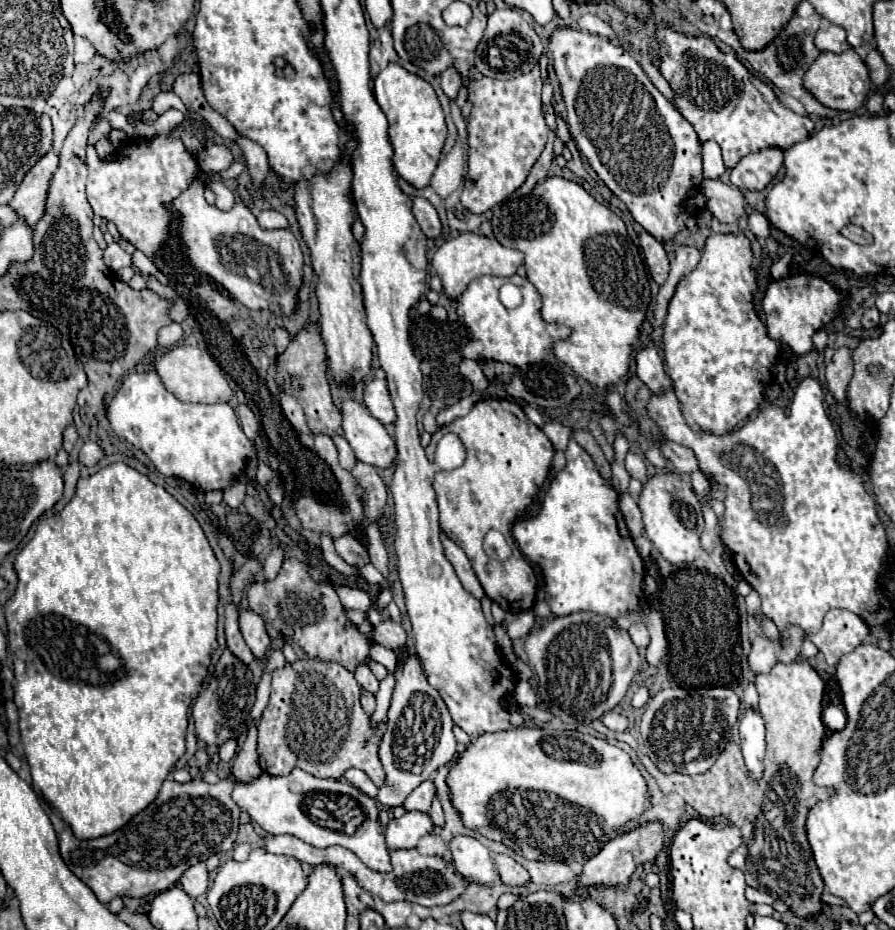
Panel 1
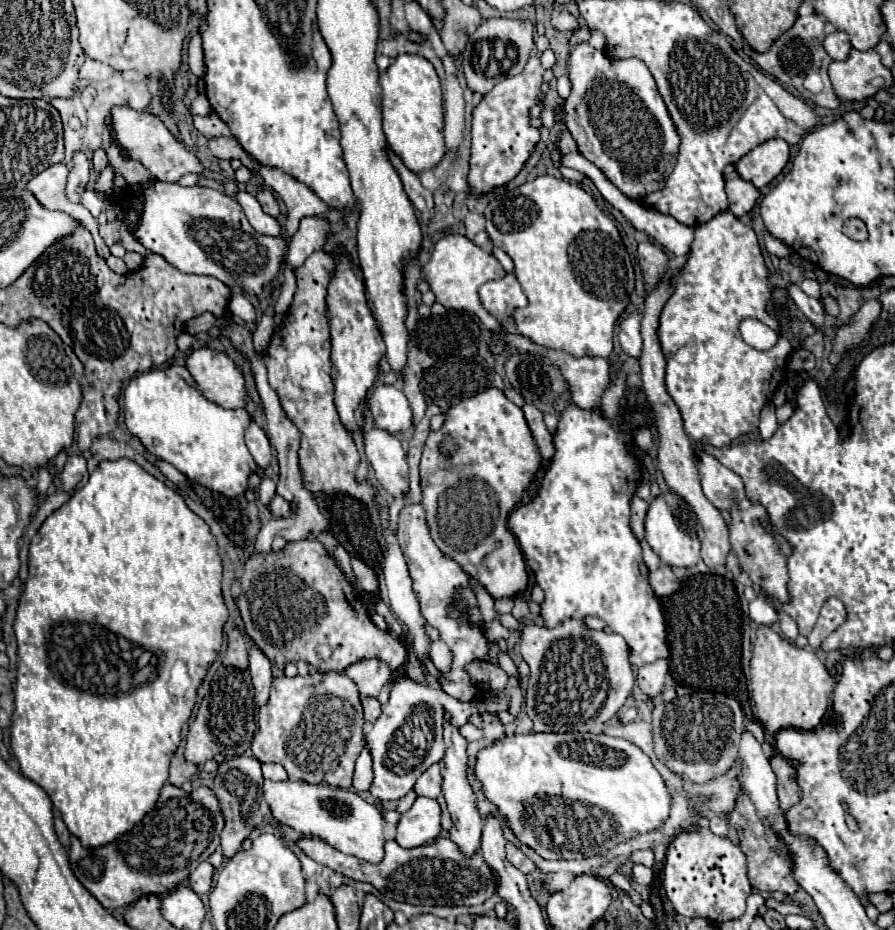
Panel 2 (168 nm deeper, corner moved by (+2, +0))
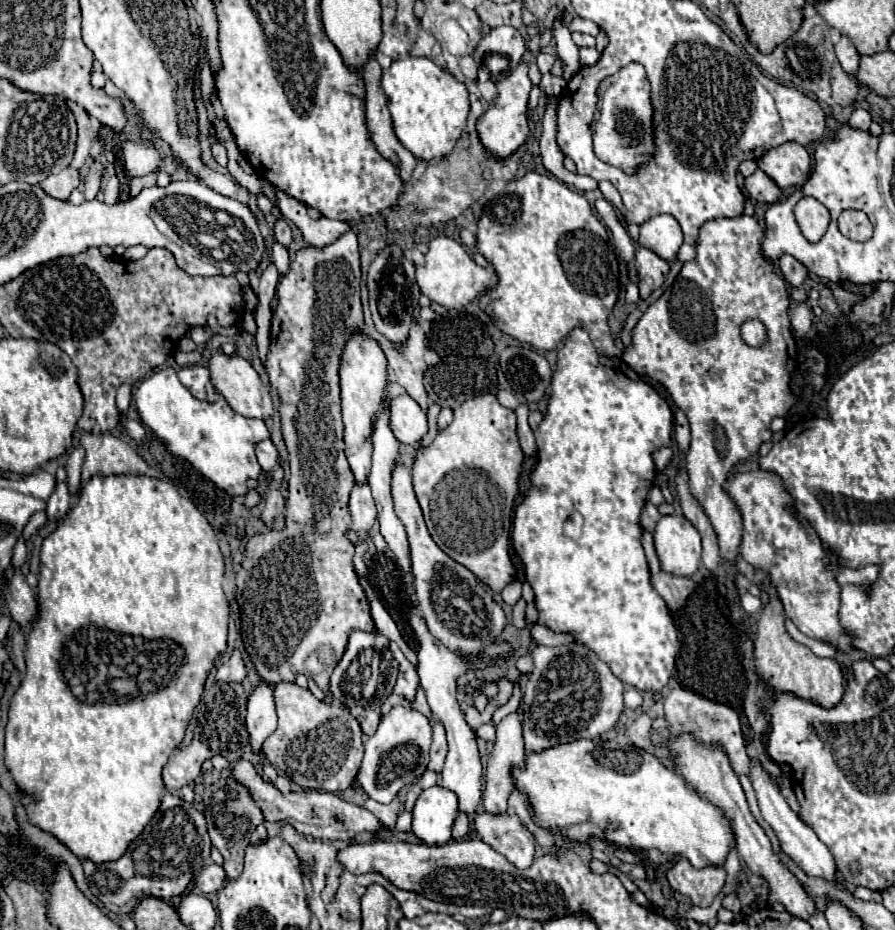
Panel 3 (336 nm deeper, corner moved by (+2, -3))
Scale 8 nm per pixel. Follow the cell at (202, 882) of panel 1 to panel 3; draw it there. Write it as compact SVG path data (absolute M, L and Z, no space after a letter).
M205 865L195 881L195 887L201 893L217 893L225 885L225 871L221 865Z

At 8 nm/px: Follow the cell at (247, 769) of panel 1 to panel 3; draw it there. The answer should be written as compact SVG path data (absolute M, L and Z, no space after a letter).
M223 777L217 783L213 783L209 789L205 789L203 803L205 803L203 815L207 821L207 831L209 831L211 843L213 843L213 847L219 849L219 853L225 859L225 863L223 863L225 875L227 875L227 879L237 879L237 875L241 875L241 871L243 871L245 847L249 845L249 837L255 831L255 827L259 823L263 823L263 813L251 801L249 791L241 783L233 781L231 777Z

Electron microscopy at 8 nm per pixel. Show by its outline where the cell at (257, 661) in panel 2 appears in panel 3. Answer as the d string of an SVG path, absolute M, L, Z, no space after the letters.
M259 683L247 703L247 733L253 753L261 753L263 741L275 731L277 715L273 703L273 687Z

